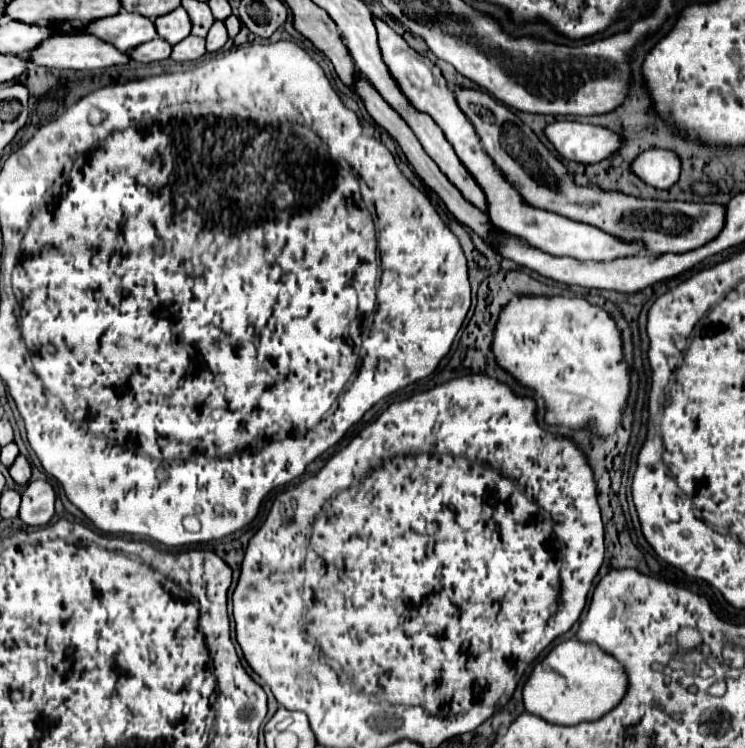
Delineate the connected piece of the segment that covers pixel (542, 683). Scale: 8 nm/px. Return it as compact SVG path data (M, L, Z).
M566 640L544 656L522 688L524 706L528 712L552 724L574 726L584 720L598 720L612 710L626 692L626 674L622 666L594 644Z

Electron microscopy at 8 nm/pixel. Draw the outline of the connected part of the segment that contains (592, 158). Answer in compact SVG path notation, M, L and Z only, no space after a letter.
M554 122L546 128L554 148L574 162L600 162L620 146L622 138L602 126L580 122Z

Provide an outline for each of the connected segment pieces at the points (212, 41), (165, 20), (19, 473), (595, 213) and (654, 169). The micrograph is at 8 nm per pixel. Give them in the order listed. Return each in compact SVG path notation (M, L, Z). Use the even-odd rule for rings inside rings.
M214 22L208 36L206 36L206 50L216 52L226 44L226 40L228 40L228 32L226 32L224 22Z
M180 6L170 14L164 14L160 18L154 20L156 24L156 32L160 38L164 38L166 42L170 42L172 46L178 44L180 40L184 40L190 34L190 18L186 14L186 10Z
M18 456L14 460L14 464L10 466L10 476L18 484L28 484L28 480L30 480L30 464L28 464L28 460L24 456Z
M456 88L456 98L460 110L474 124L484 150L492 156L496 166L508 178L512 178L512 186L536 208L544 208L566 216L576 222L588 222L600 230L606 230L614 238L622 242L642 242L648 254L666 254L666 252L688 252L698 246L704 246L708 240L716 238L724 226L724 206L720 204L704 204L704 202L666 202L652 198L636 198L616 190L602 190L584 186L580 182L572 182L574 174L556 158L510 108L498 104L490 94L480 90ZM566 180L570 182L566 188Z
M648 150L634 160L632 168L646 184L668 190L678 182L680 160L674 152L668 150Z

